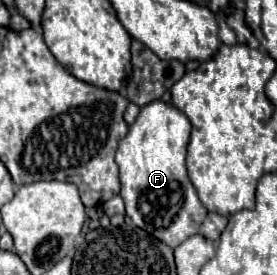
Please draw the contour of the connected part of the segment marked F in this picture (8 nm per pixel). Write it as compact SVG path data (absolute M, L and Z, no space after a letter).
M160 99L140 107L136 121L130 125L128 135L118 143L116 163L120 169L120 197L126 205L126 215L132 223L162 243L178 247L182 239L196 235L206 209L202 207L194 185L186 173L186 145L190 139L190 121L172 103Z

